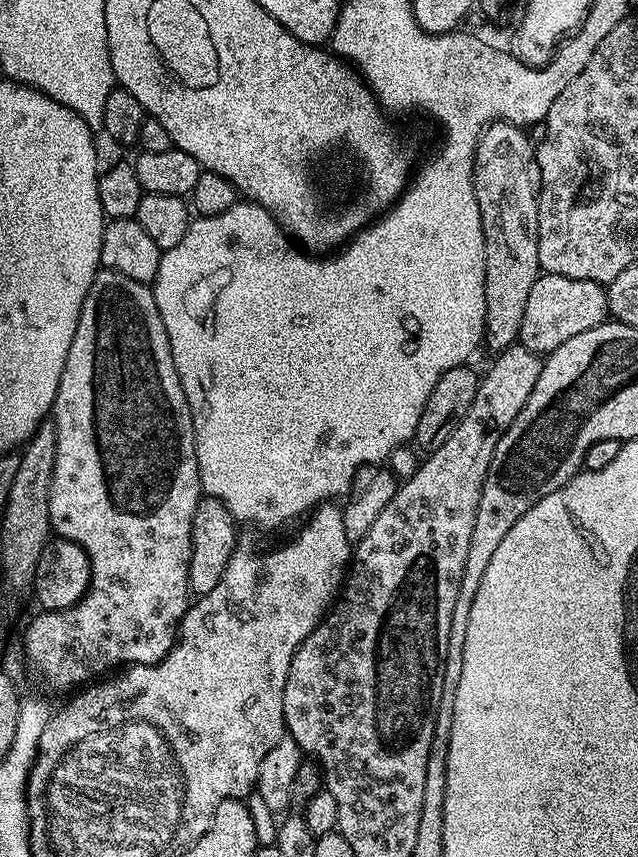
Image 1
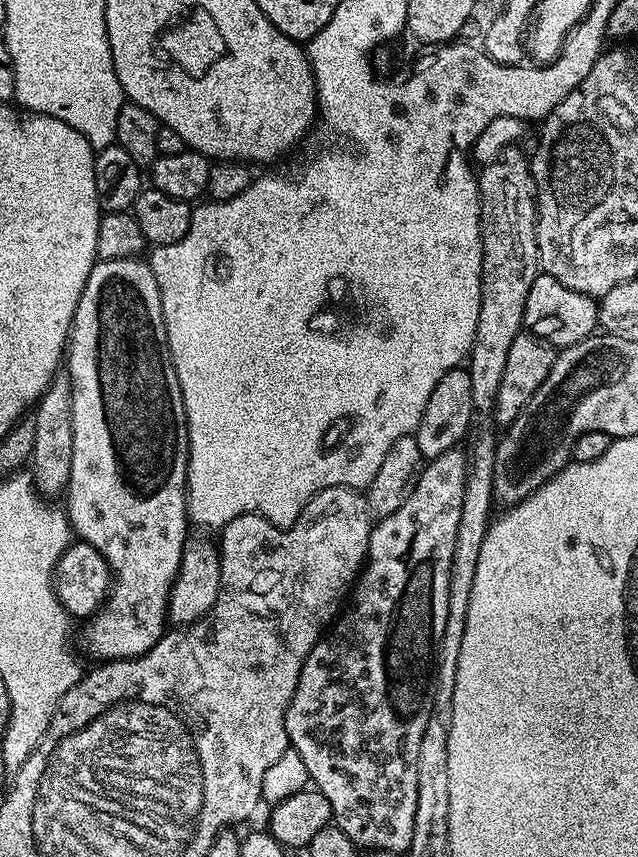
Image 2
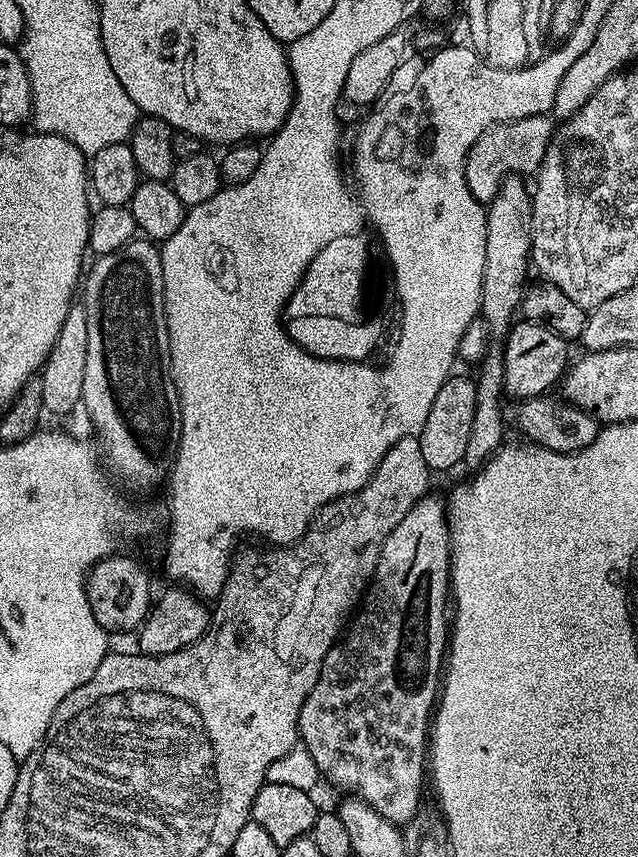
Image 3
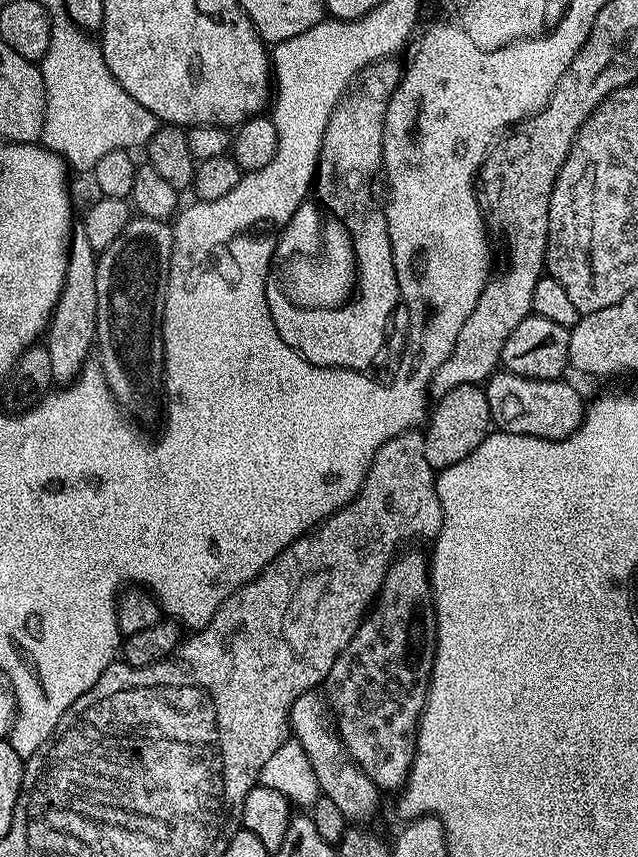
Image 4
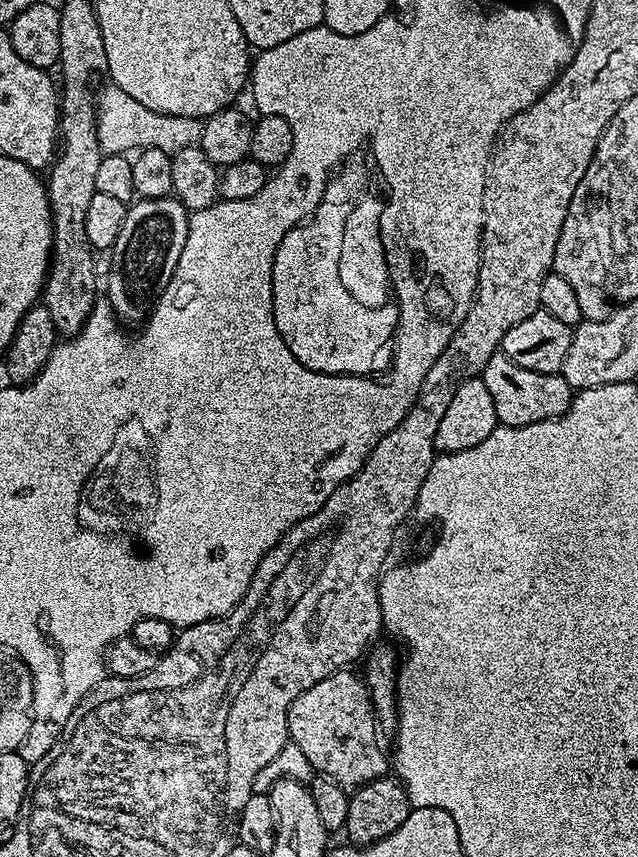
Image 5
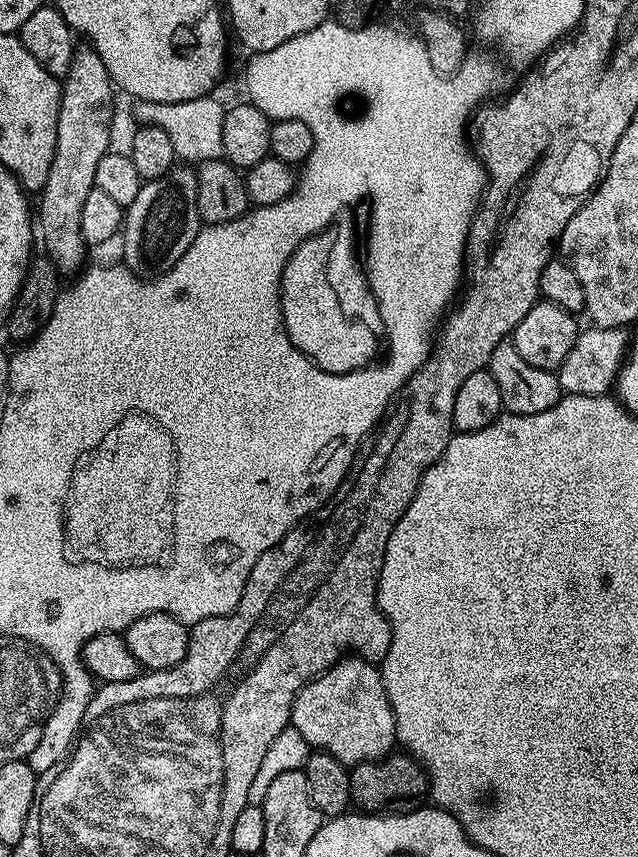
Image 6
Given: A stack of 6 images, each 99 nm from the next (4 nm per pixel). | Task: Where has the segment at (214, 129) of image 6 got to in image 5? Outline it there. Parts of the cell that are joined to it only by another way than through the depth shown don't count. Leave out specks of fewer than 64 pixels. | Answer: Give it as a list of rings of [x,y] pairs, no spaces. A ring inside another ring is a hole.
[[[105,83],[99,89],[94,103],[96,106],[96,133],[101,153],[128,154],[142,148],[157,148],[171,154],[180,148],[193,147],[199,141],[201,121],[146,110],[146,106],[142,106],[142,102],[130,98],[130,94],[126,94],[126,90],[122,90],[117,84]]]

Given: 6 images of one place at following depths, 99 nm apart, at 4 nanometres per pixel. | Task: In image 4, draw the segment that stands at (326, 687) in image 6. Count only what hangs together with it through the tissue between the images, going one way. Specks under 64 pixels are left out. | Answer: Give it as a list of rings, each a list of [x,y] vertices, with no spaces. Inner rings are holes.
[[[313,690],[302,694],[294,702],[288,715],[291,735],[306,750],[306,758],[310,758],[310,767],[318,778],[321,793],[338,810],[342,810],[345,821],[364,822],[367,816],[372,816],[380,808],[381,789],[362,769],[356,765],[346,746],[340,741],[340,733],[336,730],[329,705],[319,691]]]

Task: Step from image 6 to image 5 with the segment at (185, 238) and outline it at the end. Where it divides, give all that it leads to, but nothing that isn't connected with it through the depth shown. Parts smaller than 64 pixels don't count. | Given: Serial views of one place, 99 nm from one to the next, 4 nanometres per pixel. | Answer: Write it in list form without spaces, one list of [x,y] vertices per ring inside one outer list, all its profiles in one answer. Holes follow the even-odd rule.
[[[175,195],[153,200],[140,198],[129,207],[126,222],[122,222],[122,234],[118,234],[110,249],[112,265],[108,268],[106,303],[112,307],[112,315],[117,320],[125,325],[139,325],[151,312],[156,297],[161,296],[172,281],[178,258],[186,246],[189,227],[190,213]]]

